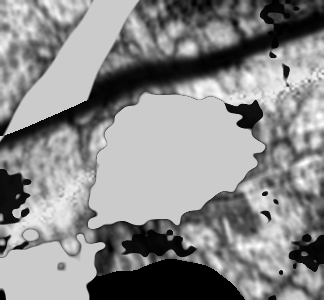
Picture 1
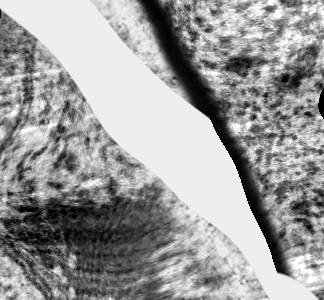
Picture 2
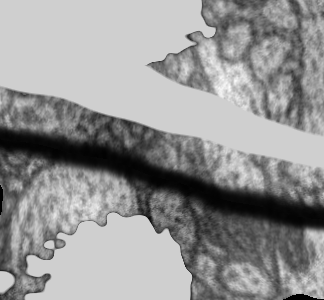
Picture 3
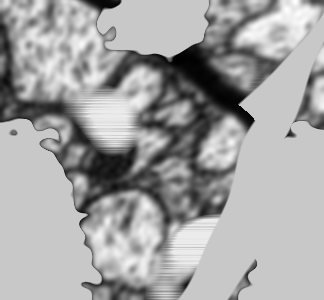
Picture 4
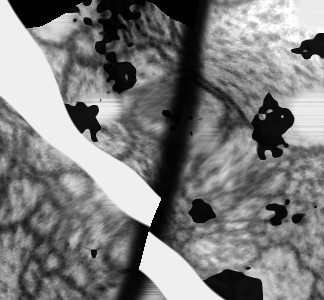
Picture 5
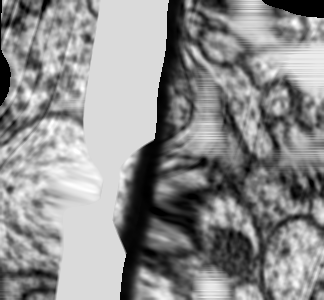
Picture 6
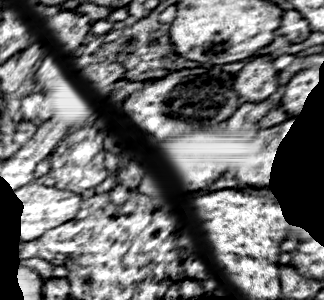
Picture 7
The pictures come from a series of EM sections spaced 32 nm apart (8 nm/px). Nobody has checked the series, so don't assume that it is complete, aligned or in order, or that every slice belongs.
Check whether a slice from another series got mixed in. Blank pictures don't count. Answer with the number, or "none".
2

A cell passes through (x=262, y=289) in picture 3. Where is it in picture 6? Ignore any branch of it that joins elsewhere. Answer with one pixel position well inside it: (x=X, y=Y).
(x=248, y=299)

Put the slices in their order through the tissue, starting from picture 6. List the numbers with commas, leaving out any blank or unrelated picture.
6, 5, 4, 7, 3, 1

